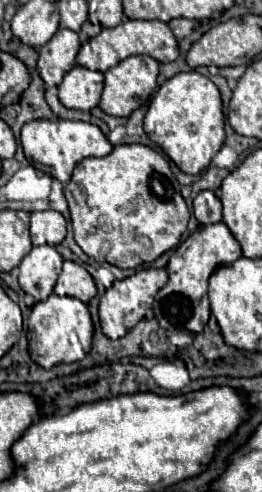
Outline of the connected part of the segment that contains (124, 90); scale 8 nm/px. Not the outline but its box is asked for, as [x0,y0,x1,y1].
[100,55,158,117]

